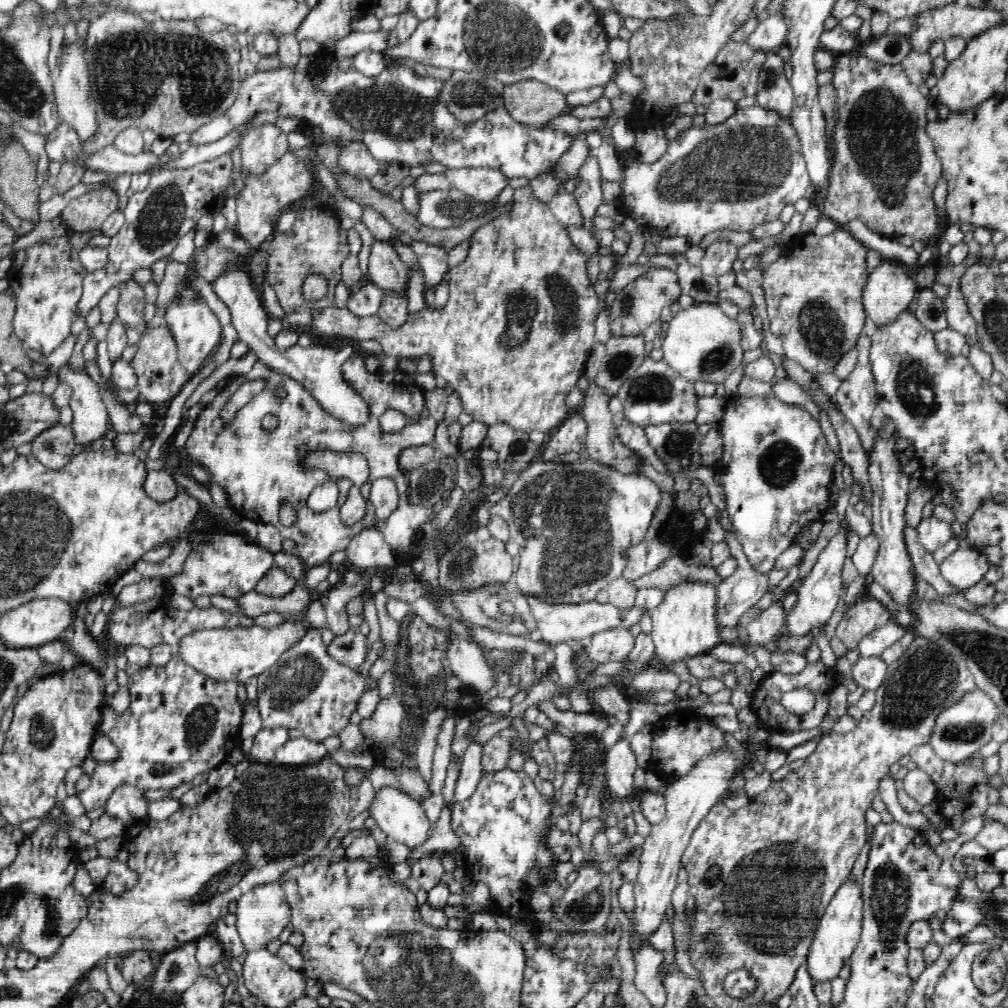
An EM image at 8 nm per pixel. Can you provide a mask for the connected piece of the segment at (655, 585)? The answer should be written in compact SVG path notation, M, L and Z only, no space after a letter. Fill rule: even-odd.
M674 556L664 562L657 570L637 579L634 585L637 589L661 589L666 592L671 586L678 585L686 580L699 580L710 582L712 585L720 585L723 579L715 572L703 568L688 567L681 556Z

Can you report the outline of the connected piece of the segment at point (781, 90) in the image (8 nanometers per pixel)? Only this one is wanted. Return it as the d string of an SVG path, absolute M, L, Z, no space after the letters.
M776 51L767 53L766 62L758 74L756 103L768 111L778 112L783 118L791 118L795 95L785 76L784 64Z

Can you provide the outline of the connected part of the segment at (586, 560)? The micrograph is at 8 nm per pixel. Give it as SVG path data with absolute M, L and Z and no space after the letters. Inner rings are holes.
M583 456L582 458L568 463L546 463L539 459L534 460L529 468L519 475L513 486L506 491L505 497L500 499L490 510L491 514L499 516L511 529L512 537L516 538L520 546L520 568L518 572L514 572L512 584L517 586L517 589L524 596L532 596L539 600L546 601L547 604L582 604L588 601L595 600L599 590L607 589L612 580L617 580L622 577L624 570L627 568L628 556L627 552L630 548L638 546L642 540L646 540L646 531L650 526L650 521L658 506L660 494L662 492L655 482L645 475L641 474L626 474L626 472L618 472L616 468L610 468L609 465L600 464L596 460Z

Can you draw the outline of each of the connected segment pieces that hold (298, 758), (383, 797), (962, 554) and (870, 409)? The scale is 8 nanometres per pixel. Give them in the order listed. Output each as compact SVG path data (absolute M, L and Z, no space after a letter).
M288 739L288 742L276 751L274 761L282 765L295 766L317 762L327 754L324 744L318 741Z
M382 787L375 794L368 810L371 813L370 817L376 819L378 827L388 837L392 837L396 842L405 844L410 851L422 846L431 835L432 826L424 813L424 809L422 809L420 801L398 791L396 788Z
M958 548L940 565L944 579L956 589L964 591L983 580L991 567L987 557L972 548Z
M865 333L858 336L856 349L859 356L854 366L854 370L843 379L839 389L833 396L836 403L840 407L840 412L846 417L848 422L852 423L854 430L858 433L860 442L862 443L865 453L870 454L871 445L874 444L874 429L870 427L870 420L874 414L874 408L877 407L877 388L875 385L875 378L871 371L871 364L869 361L870 348L872 348L872 341L868 339Z

